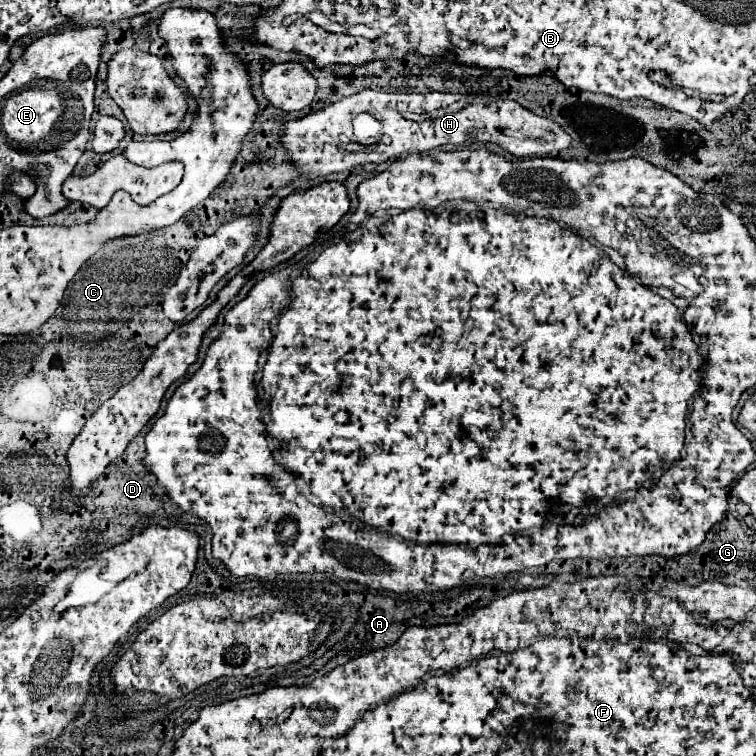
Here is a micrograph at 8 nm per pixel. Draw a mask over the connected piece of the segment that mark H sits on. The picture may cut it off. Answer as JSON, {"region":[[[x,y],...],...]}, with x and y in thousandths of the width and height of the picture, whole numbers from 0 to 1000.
{"region":[[[484,118],[476,123],[454,128],[451,134],[414,147],[398,157],[377,163],[372,171],[372,192],[382,202],[382,213],[406,237],[462,226],[485,216],[507,216],[515,202],[485,200],[485,192],[472,189],[467,181],[467,157],[475,149],[501,152],[507,179],[520,184],[520,213],[538,202],[560,202],[583,192],[618,192],[618,189],[655,189],[676,205],[692,208],[734,208],[739,200],[753,194],[755,181],[729,157],[713,155],[700,144],[673,131],[628,131],[626,136],[610,136],[610,126],[589,123],[509,123]]]}

